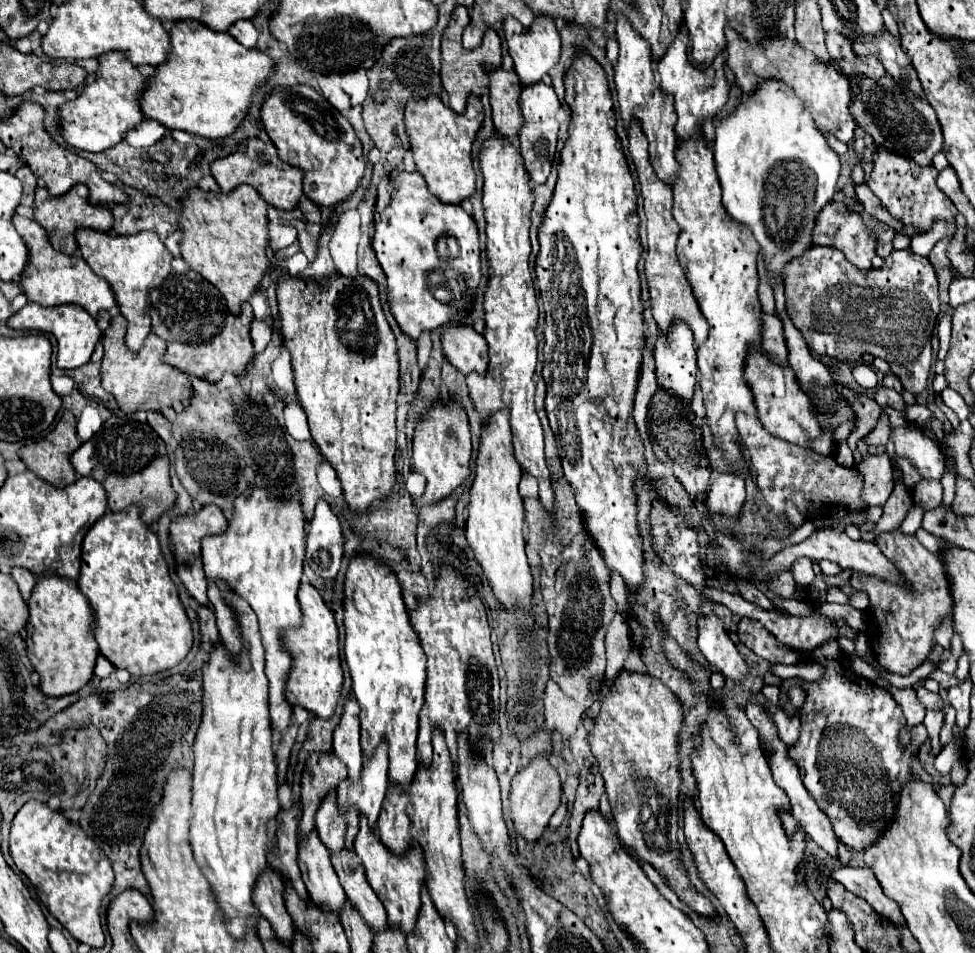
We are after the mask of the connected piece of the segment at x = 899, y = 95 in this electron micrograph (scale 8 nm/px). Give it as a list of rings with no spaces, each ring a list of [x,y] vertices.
[[[889,74],[881,80],[851,80],[851,114],[875,138],[877,146],[907,154],[917,164],[931,164],[931,158],[943,148],[943,134],[935,110],[901,88]]]

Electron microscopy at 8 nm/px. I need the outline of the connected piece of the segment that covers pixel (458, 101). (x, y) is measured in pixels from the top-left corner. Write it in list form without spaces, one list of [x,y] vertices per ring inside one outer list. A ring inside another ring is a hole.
[[[457,8],[451,16],[451,22],[443,34],[443,46],[441,46],[441,80],[443,80],[443,88],[449,96],[449,106],[453,112],[461,114],[467,106],[467,98],[473,94],[475,86],[489,86],[489,72],[501,66],[503,54],[501,54],[501,40],[495,34],[495,30],[487,30],[485,38],[483,38],[483,46],[479,50],[463,50],[461,46],[461,34],[469,24],[469,14],[465,8]]]

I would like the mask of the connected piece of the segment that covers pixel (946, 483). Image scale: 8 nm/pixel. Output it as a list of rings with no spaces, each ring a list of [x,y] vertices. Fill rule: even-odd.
[[[946,464],[943,478],[941,478],[941,484],[943,484],[943,502],[941,502],[941,506],[951,508],[951,502],[955,498],[955,476],[951,474]]]

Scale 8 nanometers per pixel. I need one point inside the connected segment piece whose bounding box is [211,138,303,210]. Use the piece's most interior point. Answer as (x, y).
(255, 163)

